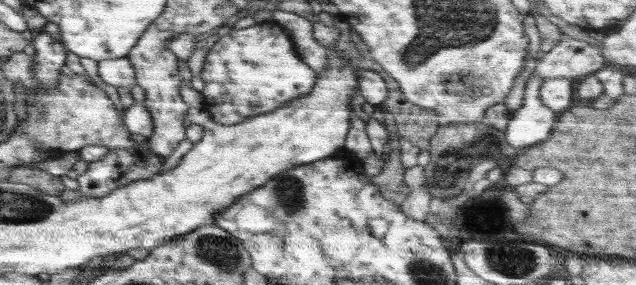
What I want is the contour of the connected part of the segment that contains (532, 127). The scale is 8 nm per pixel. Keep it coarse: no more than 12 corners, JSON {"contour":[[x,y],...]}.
{"contour":[[531,74],[505,142],[523,149],[546,141],[559,114],[543,104],[543,76]]}

